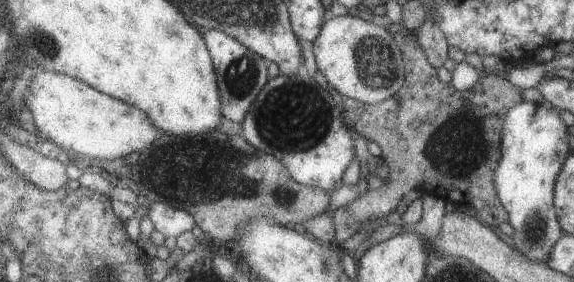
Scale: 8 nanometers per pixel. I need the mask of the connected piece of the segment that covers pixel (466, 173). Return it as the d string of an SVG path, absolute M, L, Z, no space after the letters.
M402 22L390 23L387 31L401 52L404 67L401 86L395 94L375 104L363 104L352 98L344 99L341 111L346 125L352 127L366 140L374 141L379 146L380 159L386 163L389 174L382 181L381 188L366 190L352 202L338 207L331 213L335 227L334 245L339 246L347 237L357 232L360 223L368 217L385 218L390 211L395 211L399 200L412 189L440 197L450 206L471 206L475 209L475 217L491 228L496 227L500 222L507 221L506 212L496 197L493 169L498 163L501 129L506 112L516 103L523 101L520 97L521 89L511 85L506 78L494 74L488 75L486 83L476 82L470 89L462 91L454 89L448 83L438 80L435 67L428 63L417 37L409 32Z

